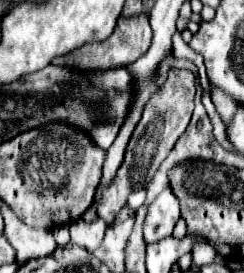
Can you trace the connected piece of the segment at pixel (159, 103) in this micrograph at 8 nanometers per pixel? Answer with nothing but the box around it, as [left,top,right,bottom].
[98,67,196,225]

